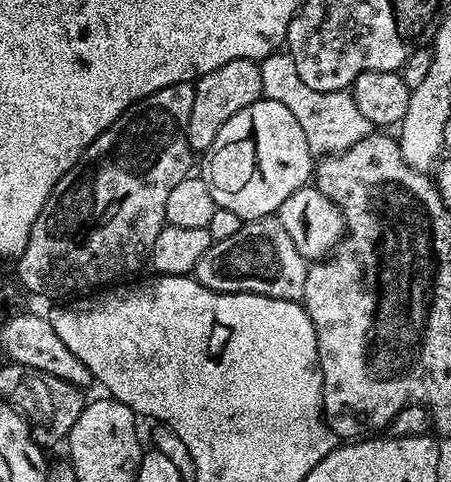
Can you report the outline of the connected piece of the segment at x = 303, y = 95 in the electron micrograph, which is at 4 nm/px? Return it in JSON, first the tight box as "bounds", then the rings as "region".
{"bounds":[260,51,374,155],"region":[[[274,51],[261,61],[260,68],[263,97],[284,104],[292,116],[295,116],[313,155],[338,154],[358,143],[364,136],[373,133],[374,127],[356,107],[353,95],[349,91],[318,92],[308,87],[296,72],[295,58],[289,51]]]}

